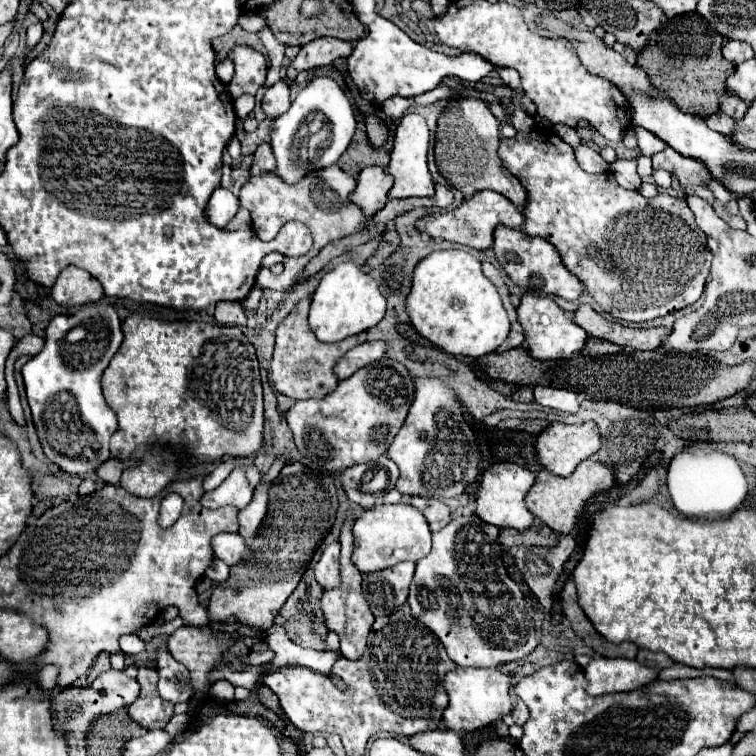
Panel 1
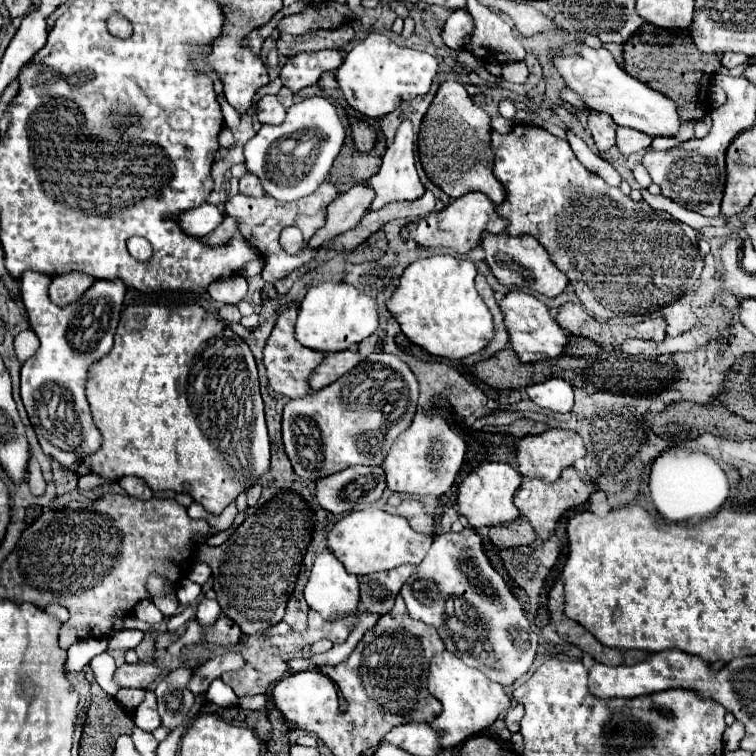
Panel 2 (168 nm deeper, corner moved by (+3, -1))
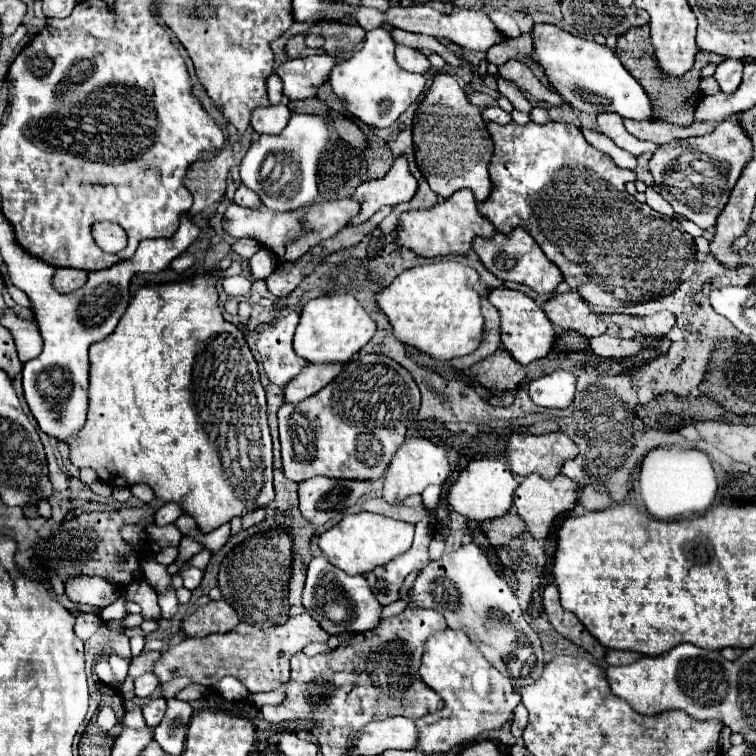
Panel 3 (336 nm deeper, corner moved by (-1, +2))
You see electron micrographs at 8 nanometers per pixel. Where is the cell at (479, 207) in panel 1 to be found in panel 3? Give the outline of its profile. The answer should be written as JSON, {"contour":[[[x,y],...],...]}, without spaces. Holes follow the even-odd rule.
{"contour":[[[457,190],[445,202],[435,204],[433,208],[403,212],[399,216],[395,244],[413,250],[417,256],[435,258],[449,254],[467,254],[475,236],[491,238],[495,236],[495,228],[479,214],[475,196],[469,194],[469,190]]]}

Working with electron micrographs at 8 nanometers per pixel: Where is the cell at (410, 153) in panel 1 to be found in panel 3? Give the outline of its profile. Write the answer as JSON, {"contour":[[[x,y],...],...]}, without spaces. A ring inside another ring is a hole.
{"contour":[[[403,156],[395,158],[391,170],[381,180],[369,180],[361,184],[351,196],[359,202],[361,210],[357,216],[349,220],[349,224],[361,224],[369,220],[383,206],[397,206],[401,202],[409,202],[417,190],[417,180],[411,176],[407,168],[407,160]]]}

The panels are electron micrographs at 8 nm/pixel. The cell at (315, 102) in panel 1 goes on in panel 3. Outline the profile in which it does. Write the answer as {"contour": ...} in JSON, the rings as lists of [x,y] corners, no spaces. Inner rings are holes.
{"contour":[[[293,114],[287,128],[277,136],[261,136],[251,144],[239,164],[241,184],[257,192],[263,206],[273,212],[293,212],[317,198],[319,154],[329,142],[327,122],[313,114]]]}

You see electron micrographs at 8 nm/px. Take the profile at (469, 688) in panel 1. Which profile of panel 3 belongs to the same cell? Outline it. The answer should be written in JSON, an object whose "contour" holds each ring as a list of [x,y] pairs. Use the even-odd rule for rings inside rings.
{"contour":[[[445,628],[427,638],[419,674],[423,682],[445,700],[441,710],[425,714],[415,722],[417,750],[423,754],[449,752],[457,744],[473,742],[485,730],[501,728],[511,718],[513,708],[521,702],[521,696],[513,690],[511,682],[493,668],[469,636],[459,630]]]}

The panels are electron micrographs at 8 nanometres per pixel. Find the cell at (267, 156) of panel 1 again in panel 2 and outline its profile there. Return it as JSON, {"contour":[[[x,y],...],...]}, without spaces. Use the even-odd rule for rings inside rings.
{"contour":[[[249,171],[239,179],[239,191],[245,193],[245,195],[253,195],[253,197],[263,197],[265,195],[263,185],[257,179],[257,175],[255,173],[249,173]]]}

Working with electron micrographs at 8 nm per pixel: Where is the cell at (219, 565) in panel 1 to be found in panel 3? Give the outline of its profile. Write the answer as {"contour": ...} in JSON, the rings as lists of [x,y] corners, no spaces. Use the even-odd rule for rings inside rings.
{"contour":[[[195,566],[183,568],[179,574],[181,574],[181,578],[183,578],[183,586],[189,588],[189,590],[197,588],[197,586],[201,584],[201,578],[203,578],[203,570],[199,570],[199,568],[195,568]]]}

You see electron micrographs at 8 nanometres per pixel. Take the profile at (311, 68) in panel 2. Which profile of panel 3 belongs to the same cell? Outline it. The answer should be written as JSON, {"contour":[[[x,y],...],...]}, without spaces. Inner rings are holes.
{"contour":[[[327,54],[287,60],[277,70],[277,76],[283,82],[283,94],[289,100],[313,98],[317,94],[317,88],[329,78],[333,66],[335,58]]]}

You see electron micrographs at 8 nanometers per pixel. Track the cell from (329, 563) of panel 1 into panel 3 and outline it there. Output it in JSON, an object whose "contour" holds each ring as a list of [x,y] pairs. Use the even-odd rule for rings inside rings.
{"contour":[[[325,556],[313,558],[307,566],[307,580],[303,588],[303,606],[317,620],[317,624],[331,636],[371,632],[381,622],[381,604],[371,592],[365,576],[349,576],[327,562]]]}

